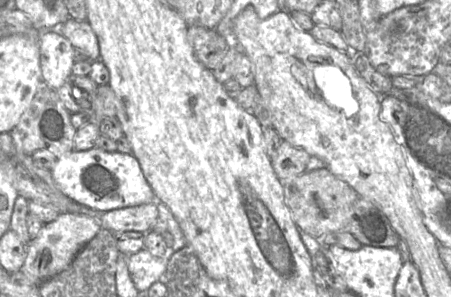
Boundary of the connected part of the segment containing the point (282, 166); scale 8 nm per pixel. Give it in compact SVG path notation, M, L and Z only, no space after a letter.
M282 141L274 157L272 168L280 181L288 181L307 171L310 156L304 149Z

